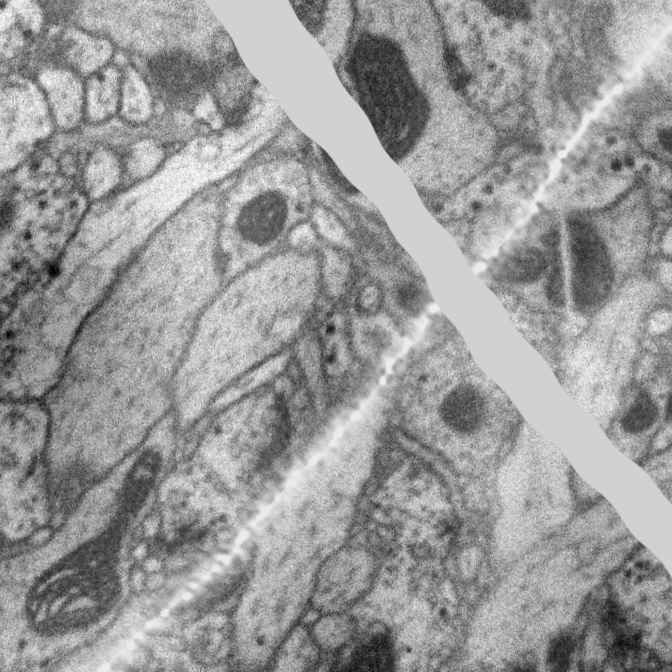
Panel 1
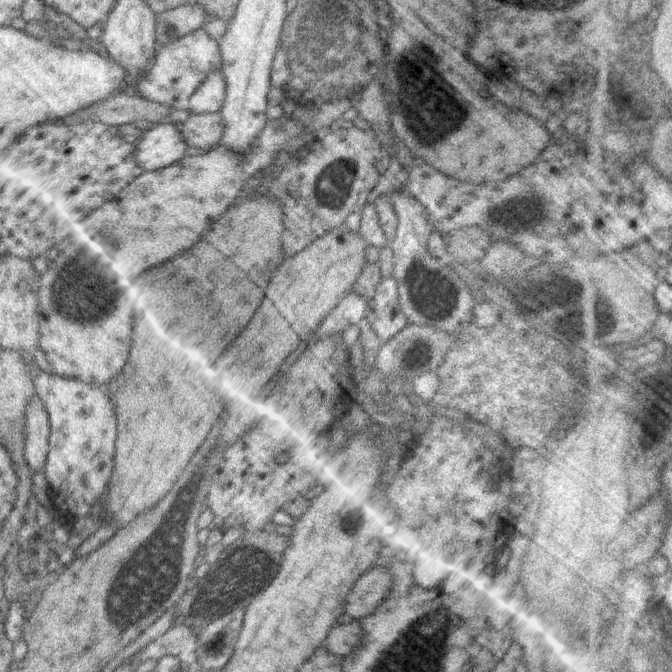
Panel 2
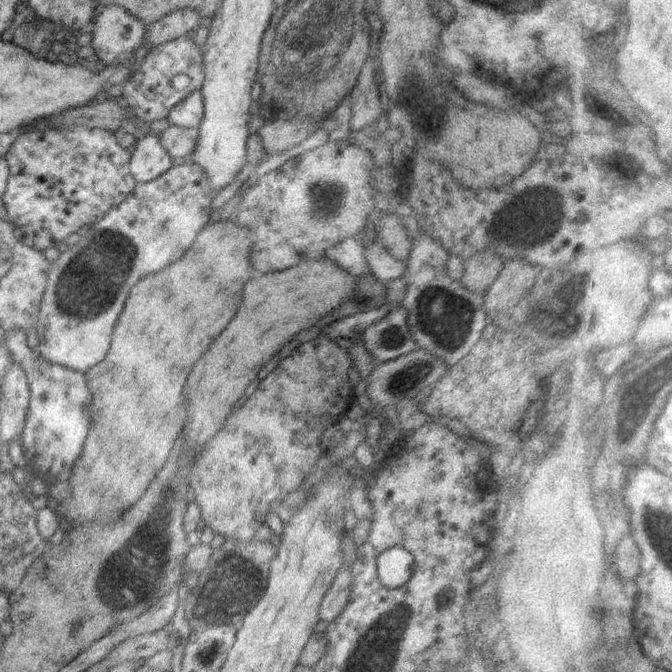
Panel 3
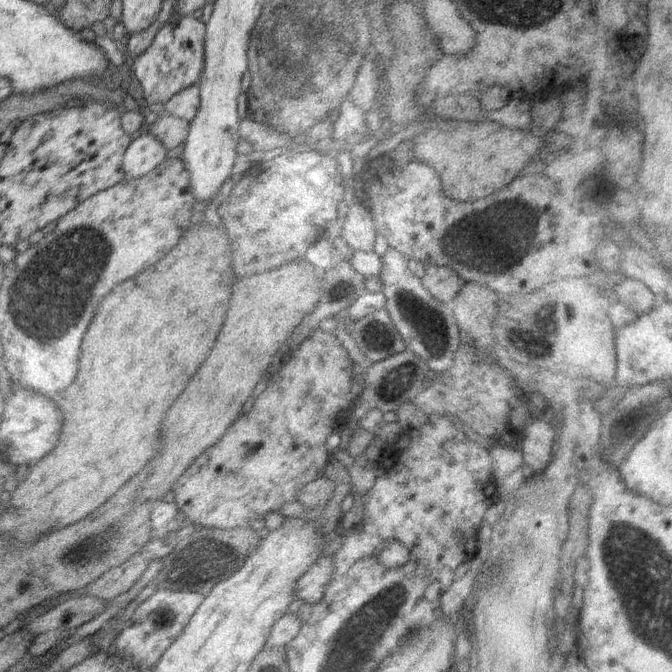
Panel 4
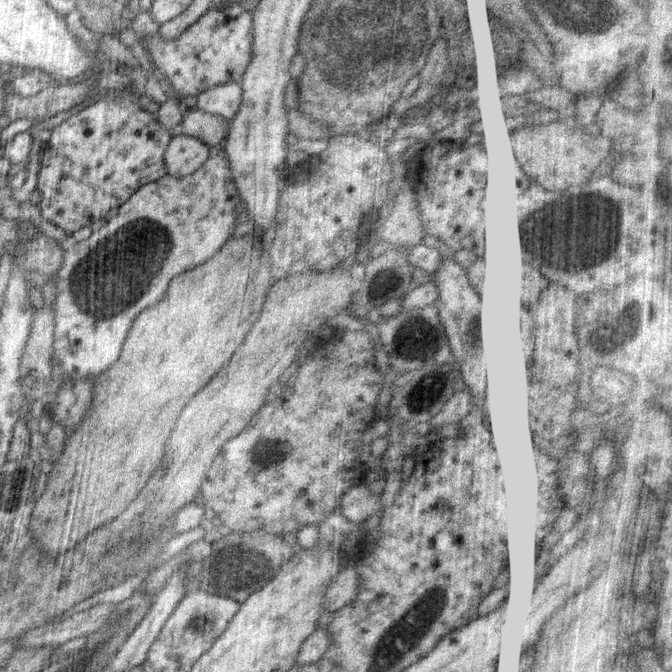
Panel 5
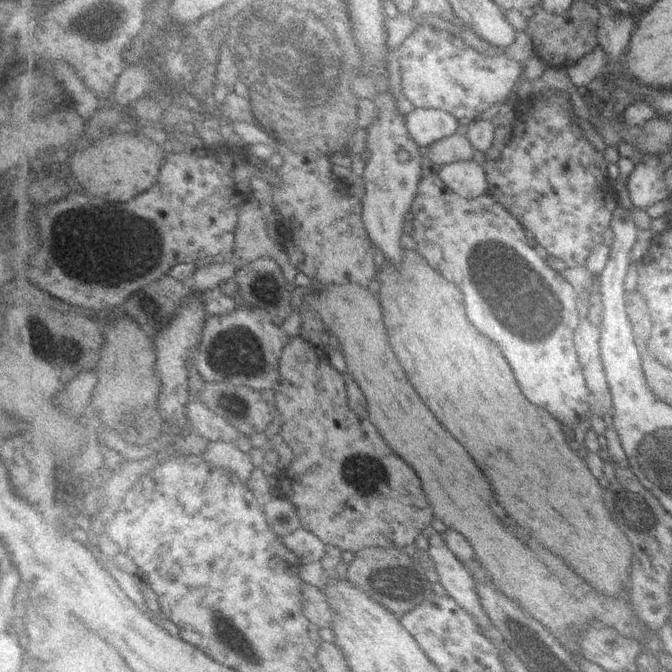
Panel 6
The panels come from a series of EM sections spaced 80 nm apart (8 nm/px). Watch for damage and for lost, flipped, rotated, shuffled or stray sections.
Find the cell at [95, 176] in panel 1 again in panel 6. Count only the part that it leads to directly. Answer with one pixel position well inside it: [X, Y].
[465, 178]

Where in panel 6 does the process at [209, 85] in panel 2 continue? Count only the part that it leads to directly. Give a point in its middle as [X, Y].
[426, 126]

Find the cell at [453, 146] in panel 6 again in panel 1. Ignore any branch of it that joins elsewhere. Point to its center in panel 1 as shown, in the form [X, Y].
[142, 160]

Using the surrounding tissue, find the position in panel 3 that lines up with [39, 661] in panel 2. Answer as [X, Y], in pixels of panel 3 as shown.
[26, 634]

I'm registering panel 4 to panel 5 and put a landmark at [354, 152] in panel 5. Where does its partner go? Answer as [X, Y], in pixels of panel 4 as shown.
[296, 159]

